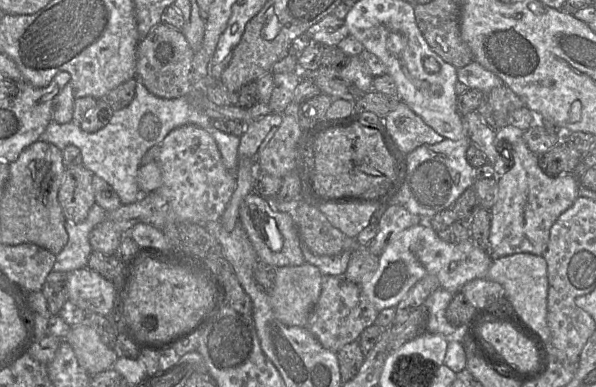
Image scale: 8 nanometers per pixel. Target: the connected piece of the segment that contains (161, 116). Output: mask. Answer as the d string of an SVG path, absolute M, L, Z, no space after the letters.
M137 79L132 102L127 107L114 111L110 122L99 131L84 132L80 124L74 121L66 124L51 121L39 140L51 143L62 151L67 146L79 148L82 165L112 186L121 204L127 205L138 201L142 195L137 184L137 176L145 153L151 147L160 145L173 129L183 125L195 125L211 134L211 120L192 107L186 96L175 99L159 98L150 93Z

